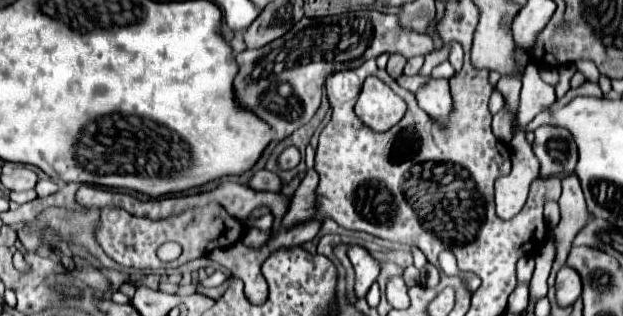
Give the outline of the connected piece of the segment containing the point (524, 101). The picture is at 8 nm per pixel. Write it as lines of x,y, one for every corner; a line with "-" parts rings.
528,65
526,75
522,77
522,93
520,93
520,109
518,109
518,123
525,127
540,111
548,109
556,101
554,87
544,83
538,75
536,65

